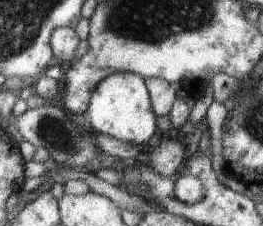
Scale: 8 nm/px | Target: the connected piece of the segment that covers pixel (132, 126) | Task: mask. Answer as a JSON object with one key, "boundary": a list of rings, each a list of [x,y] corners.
{"boundary":[[[130,72],[109,75],[91,95],[85,115],[96,133],[120,139],[134,145],[147,145],[157,132],[157,114],[153,111],[152,96],[146,79]]]}

